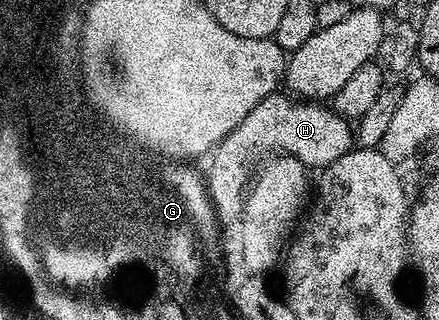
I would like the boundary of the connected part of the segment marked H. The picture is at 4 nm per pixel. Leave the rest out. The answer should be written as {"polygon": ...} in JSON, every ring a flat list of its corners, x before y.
{"polygon":[[274,91,255,103,243,123,228,130,211,153,213,162,209,165,209,173,207,171,207,184,209,197,222,226,236,226,240,222,247,192,245,153,255,152,260,145,270,145,271,148,278,149,278,154,298,157,310,170,321,171,354,148,355,133,350,122,325,103,298,99,281,91]]}

